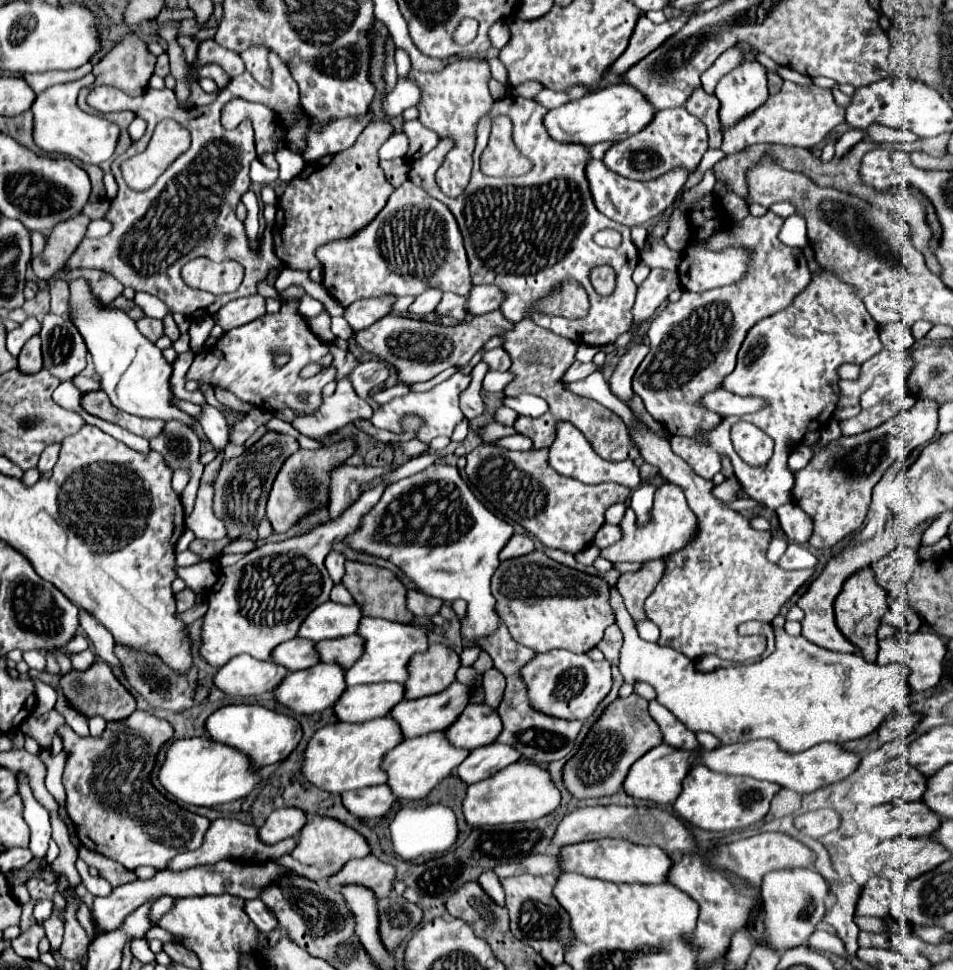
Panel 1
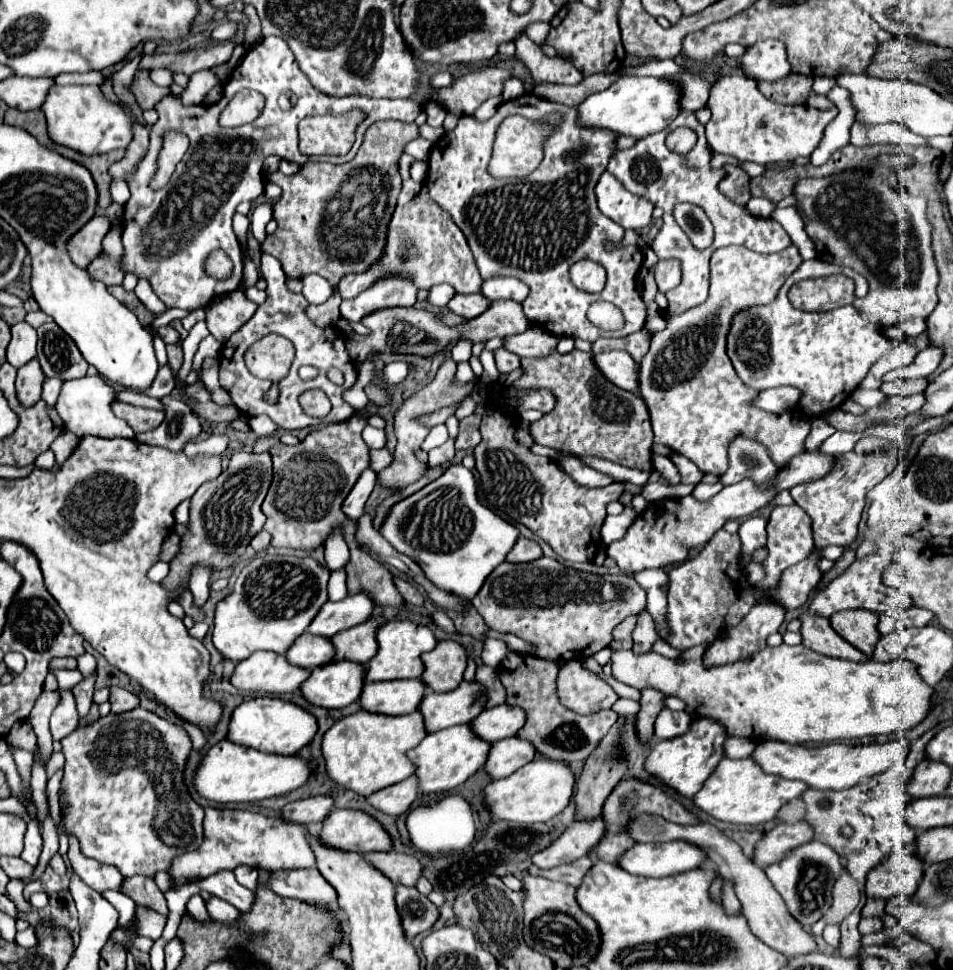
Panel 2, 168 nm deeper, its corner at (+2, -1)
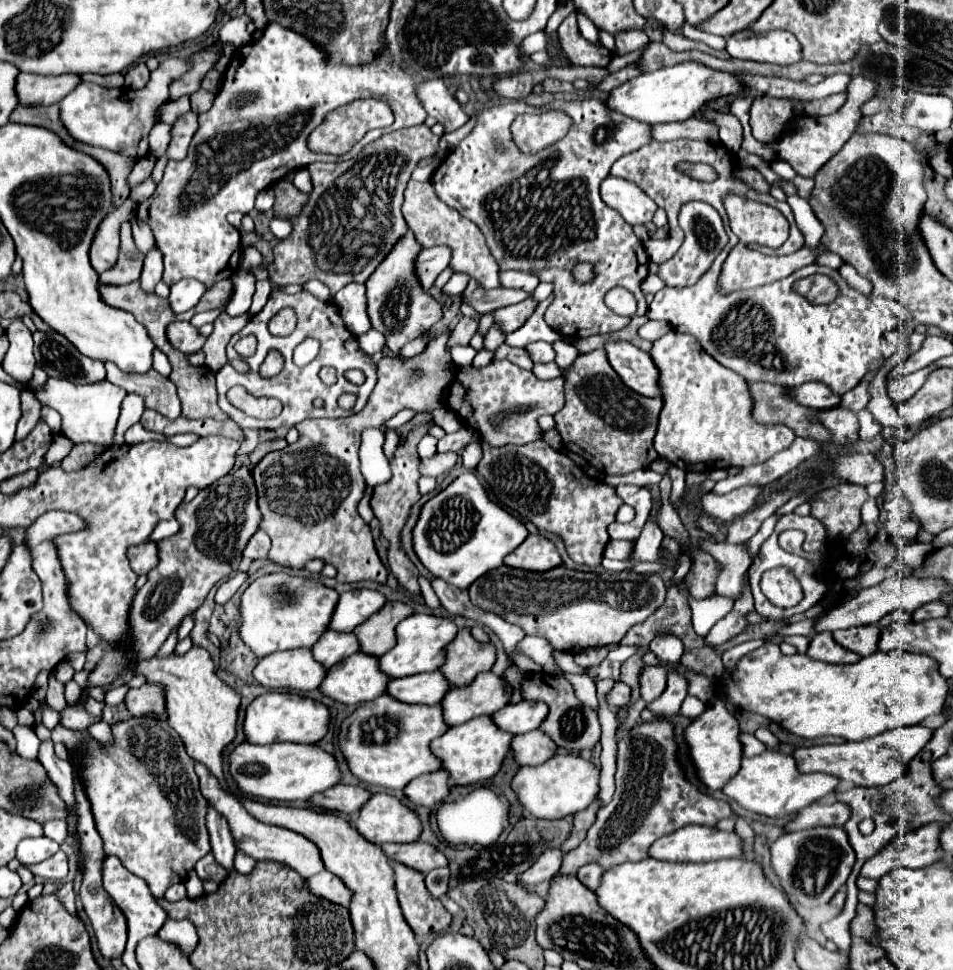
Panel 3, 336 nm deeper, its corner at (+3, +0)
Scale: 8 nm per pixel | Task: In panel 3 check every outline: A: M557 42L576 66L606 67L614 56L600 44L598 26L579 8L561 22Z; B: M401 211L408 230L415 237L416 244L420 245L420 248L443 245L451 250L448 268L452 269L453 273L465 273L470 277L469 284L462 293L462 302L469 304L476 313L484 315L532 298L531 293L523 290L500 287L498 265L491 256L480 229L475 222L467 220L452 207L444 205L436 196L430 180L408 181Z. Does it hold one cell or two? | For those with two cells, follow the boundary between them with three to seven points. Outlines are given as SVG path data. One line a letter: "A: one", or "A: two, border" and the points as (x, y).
A: two, border (575, 12), (578, 30), (585, 37), (599, 44)
B: two, border (470, 280), (474, 279), (484, 288), (499, 287)

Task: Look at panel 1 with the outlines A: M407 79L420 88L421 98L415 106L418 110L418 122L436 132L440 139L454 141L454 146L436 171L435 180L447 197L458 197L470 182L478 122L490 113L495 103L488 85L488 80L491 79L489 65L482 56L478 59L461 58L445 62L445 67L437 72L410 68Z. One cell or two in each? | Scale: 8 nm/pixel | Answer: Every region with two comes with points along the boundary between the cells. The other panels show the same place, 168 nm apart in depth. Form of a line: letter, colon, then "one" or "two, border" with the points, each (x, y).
A: one

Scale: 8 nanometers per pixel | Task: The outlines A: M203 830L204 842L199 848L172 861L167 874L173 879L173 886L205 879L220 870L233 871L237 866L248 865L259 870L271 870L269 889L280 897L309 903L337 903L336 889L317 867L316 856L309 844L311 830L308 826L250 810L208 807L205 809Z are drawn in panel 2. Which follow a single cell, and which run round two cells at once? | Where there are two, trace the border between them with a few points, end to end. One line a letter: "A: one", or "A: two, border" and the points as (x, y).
A: two, border (316, 867), (280, 868), (272, 871)

